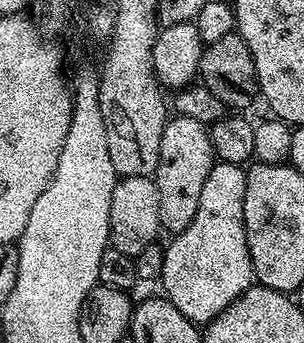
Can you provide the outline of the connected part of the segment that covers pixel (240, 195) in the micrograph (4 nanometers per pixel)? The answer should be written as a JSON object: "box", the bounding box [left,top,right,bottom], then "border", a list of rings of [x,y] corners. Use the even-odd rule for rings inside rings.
{"box":[160,161,252,323],"border":[[[216,161],[202,196],[198,199],[198,211],[186,227],[186,231],[175,234],[164,249],[164,266],[160,281],[168,300],[186,315],[186,319],[197,323],[213,321],[218,314],[238,295],[242,295],[252,284],[252,260],[246,243],[244,230],[244,200],[246,199],[245,166]]]}

